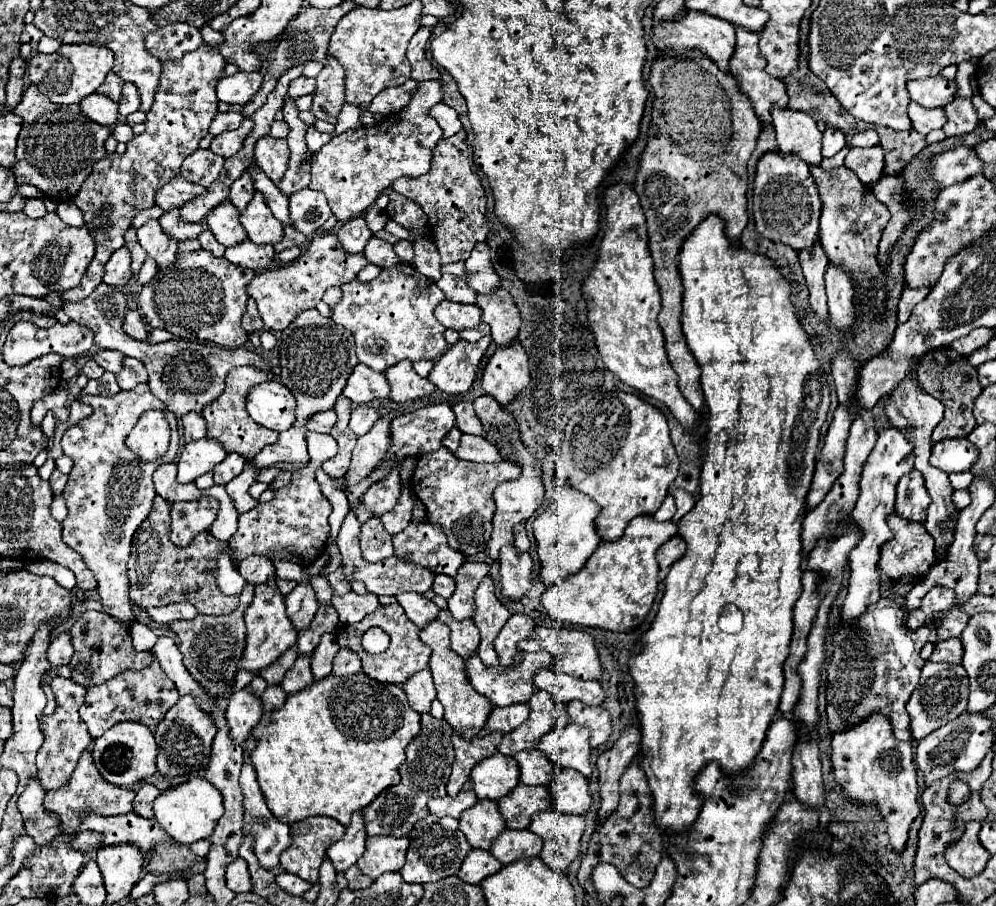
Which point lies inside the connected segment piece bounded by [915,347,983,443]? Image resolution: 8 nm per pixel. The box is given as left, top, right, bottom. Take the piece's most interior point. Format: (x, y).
(944, 373)

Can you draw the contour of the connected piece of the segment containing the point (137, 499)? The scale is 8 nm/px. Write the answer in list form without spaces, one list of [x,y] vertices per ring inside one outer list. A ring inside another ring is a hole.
[[[141,383],[131,391],[119,391],[113,397],[93,397],[81,393],[79,401],[91,405],[93,413],[91,417],[87,417],[87,421],[79,421],[79,425],[67,429],[61,439],[63,453],[73,459],[73,469],[69,473],[69,481],[63,491],[69,509],[69,515],[61,523],[63,541],[71,549],[75,549],[83,557],[85,565],[95,573],[97,591],[105,607],[105,613],[129,625],[133,623],[133,611],[127,595],[129,581],[125,565],[129,559],[131,537],[151,511],[155,497],[151,481],[153,471],[159,465],[173,461],[177,455],[177,445],[179,445],[177,419],[171,411],[167,411],[163,401],[159,401],[151,393],[147,383]],[[147,409],[161,409],[171,427],[169,451],[153,463],[141,463],[137,455],[133,455],[123,445],[125,437],[135,427],[135,421],[139,421],[139,417]]]

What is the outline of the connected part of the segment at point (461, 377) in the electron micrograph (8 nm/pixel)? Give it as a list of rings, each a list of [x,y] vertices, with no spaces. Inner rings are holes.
[[[485,335],[479,343],[467,343],[459,339],[435,363],[433,371],[429,373],[429,379],[449,395],[469,391],[489,343],[491,343],[489,335]]]

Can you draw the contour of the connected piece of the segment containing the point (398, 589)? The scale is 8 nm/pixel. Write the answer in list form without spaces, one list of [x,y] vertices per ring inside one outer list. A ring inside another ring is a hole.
[[[349,511],[349,515],[345,517],[339,537],[337,537],[337,545],[341,549],[341,561],[343,561],[343,573],[345,579],[351,581],[363,581],[367,591],[377,593],[377,595],[399,595],[403,591],[415,591],[415,593],[425,593],[433,587],[433,579],[435,573],[431,573],[429,569],[419,569],[419,565],[411,565],[411,561],[399,561],[399,557],[389,557],[377,563],[369,563],[363,559],[361,549],[359,549],[359,527],[361,523],[355,519],[355,515]]]

